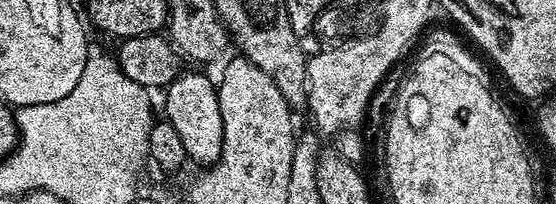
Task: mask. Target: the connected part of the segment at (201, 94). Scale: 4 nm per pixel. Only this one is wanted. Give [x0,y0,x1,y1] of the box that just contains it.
[165,74,224,168]

